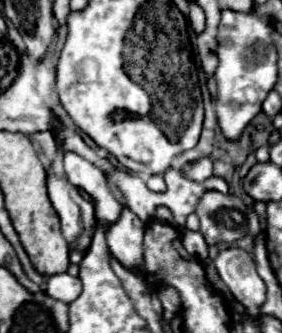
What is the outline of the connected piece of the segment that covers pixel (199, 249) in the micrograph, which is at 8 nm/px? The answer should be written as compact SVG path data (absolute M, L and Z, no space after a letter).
M184 231L182 233L182 243L184 243L184 247L186 247L186 251L192 255L192 257L196 257L198 261L206 261L208 259L208 243L206 243L206 239L202 237L202 233L198 233L198 231Z

